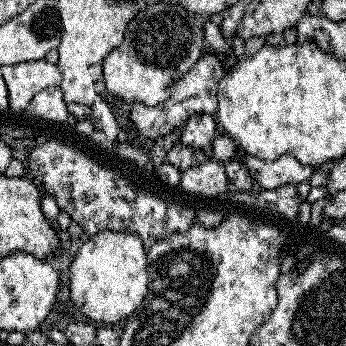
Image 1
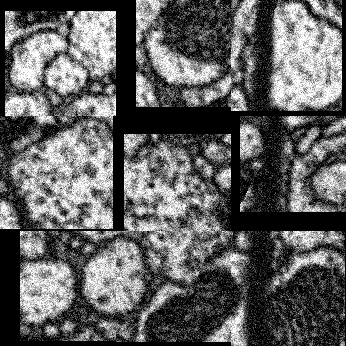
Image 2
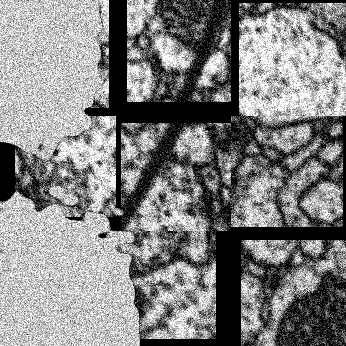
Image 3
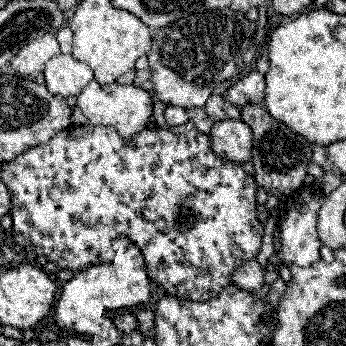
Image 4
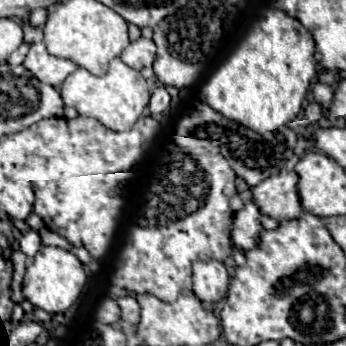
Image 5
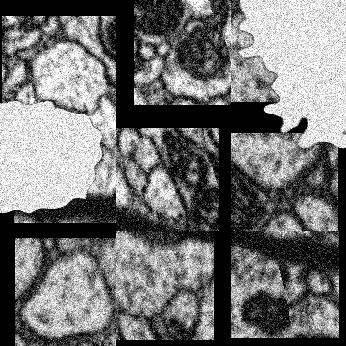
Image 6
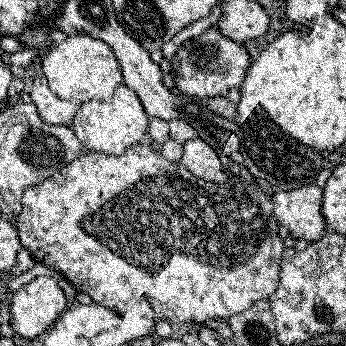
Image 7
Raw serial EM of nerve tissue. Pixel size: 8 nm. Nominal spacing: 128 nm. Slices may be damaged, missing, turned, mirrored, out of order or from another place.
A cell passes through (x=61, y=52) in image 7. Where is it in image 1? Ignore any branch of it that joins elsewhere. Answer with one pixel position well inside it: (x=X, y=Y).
(x=96, y=3)

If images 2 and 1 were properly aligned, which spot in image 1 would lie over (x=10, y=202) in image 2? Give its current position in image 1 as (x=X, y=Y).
(x=20, y=187)

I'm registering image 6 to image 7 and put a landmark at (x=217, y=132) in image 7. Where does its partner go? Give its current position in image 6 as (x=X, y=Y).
(x=181, y=156)

